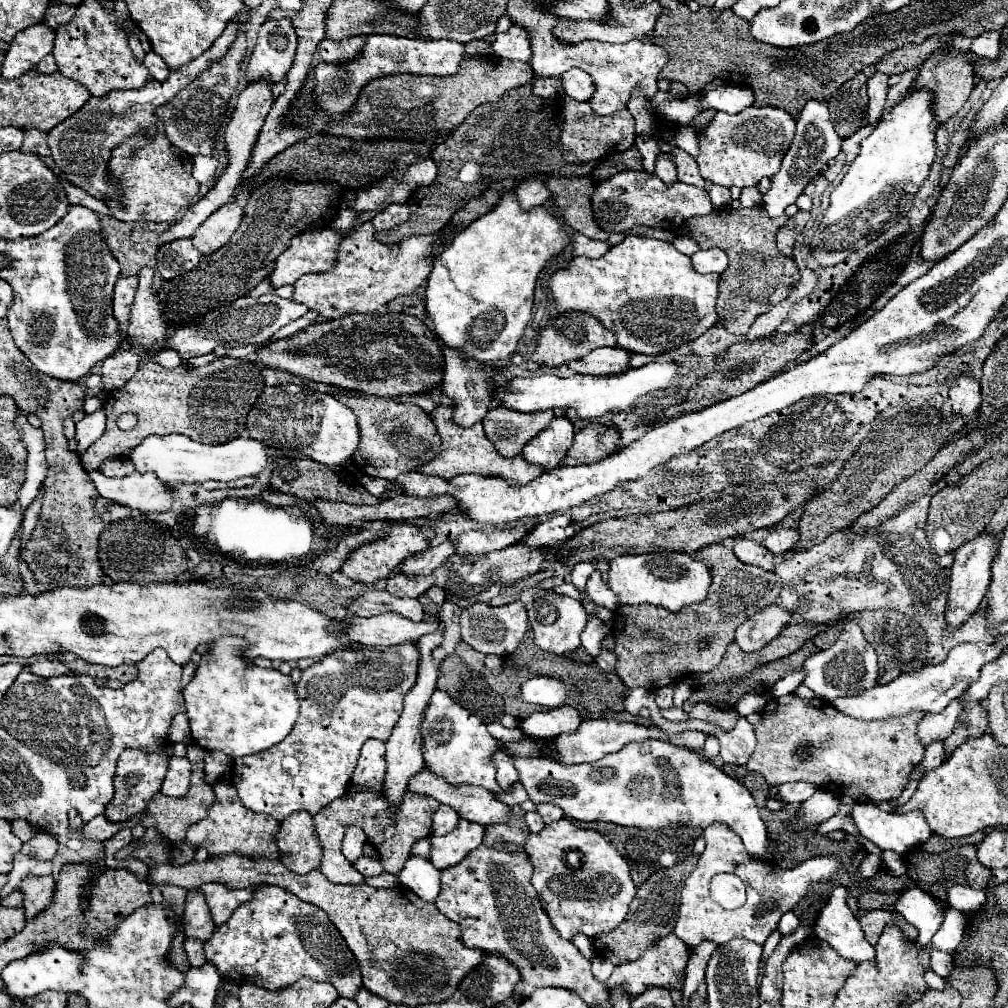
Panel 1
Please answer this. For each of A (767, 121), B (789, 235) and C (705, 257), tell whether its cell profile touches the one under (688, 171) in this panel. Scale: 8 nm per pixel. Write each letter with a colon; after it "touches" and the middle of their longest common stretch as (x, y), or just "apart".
A: touches (700, 171)
B: apart
C: apart

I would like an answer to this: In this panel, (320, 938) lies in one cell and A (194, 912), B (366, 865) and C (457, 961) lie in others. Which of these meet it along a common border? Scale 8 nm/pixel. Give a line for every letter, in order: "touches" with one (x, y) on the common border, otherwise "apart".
A: touches (211, 936)
B: apart
C: touches (328, 918)

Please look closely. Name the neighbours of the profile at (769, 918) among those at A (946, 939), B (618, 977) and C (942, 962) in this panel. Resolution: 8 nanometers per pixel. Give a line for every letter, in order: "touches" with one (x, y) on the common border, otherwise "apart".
A: apart
B: touches (681, 940)
C: apart

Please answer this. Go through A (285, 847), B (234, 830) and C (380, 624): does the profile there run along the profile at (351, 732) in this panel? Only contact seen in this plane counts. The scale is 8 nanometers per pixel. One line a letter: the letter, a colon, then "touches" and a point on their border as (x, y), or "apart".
A: touches (290, 815)
B: touches (250, 808)
C: touches (389, 646)

